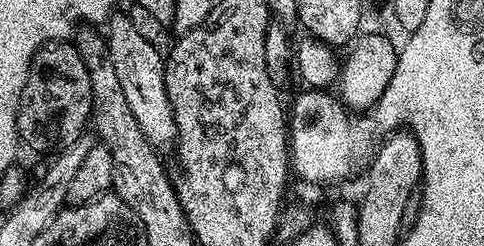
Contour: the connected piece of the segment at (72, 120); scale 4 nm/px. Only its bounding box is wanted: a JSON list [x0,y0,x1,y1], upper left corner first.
[16,41,92,151]

